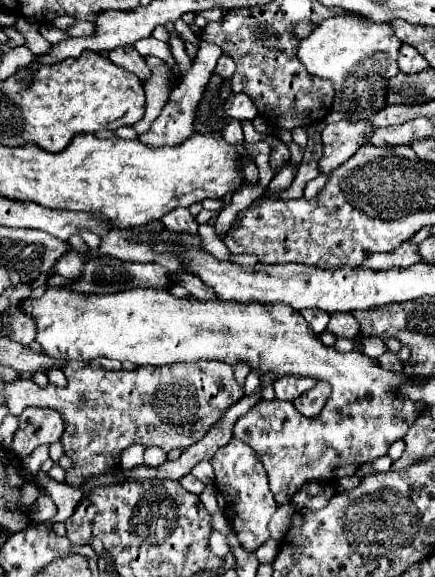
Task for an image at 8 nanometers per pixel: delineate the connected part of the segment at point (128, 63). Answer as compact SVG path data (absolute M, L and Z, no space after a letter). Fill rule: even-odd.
M133 45L113 49L113 51L109 53L109 59L111 59L115 65L119 65L119 67L123 67L123 69L131 71L131 73L135 73L141 81L147 81L147 79L149 79L149 75L151 75L151 73L149 73L149 67L147 67L145 57L143 57L143 55L139 55L139 53L135 51L135 47L133 47Z

